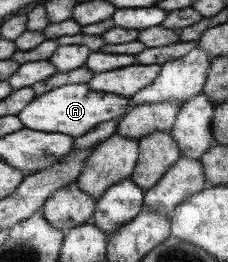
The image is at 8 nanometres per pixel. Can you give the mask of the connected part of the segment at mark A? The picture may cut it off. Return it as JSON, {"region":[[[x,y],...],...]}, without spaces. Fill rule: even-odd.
{"region":[[[64,84],[38,98],[34,98],[24,110],[20,110],[18,121],[23,128],[42,133],[60,133],[80,137],[100,122],[107,122],[122,115],[130,108],[128,99],[114,94],[100,93],[86,88],[84,84]]]}

